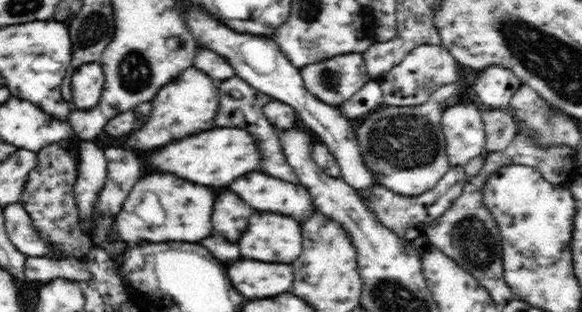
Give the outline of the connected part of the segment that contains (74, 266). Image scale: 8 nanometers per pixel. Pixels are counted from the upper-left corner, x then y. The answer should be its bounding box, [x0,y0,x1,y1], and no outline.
[24,256,91,283]

